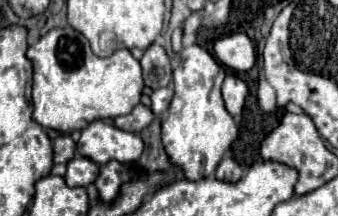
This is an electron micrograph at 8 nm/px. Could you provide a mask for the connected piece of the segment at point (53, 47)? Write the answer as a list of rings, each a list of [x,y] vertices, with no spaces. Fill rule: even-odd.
[[[54,28],[46,36],[42,36],[34,46],[28,48],[28,58],[34,64],[34,88],[32,88],[32,104],[34,112],[32,118],[44,126],[52,128],[62,134],[70,134],[74,130],[84,130],[94,120],[112,120],[116,116],[130,114],[134,106],[140,104],[144,80],[140,62],[130,54],[130,50],[116,50],[108,58],[98,58],[92,50],[88,40],[76,32],[74,28]]]

